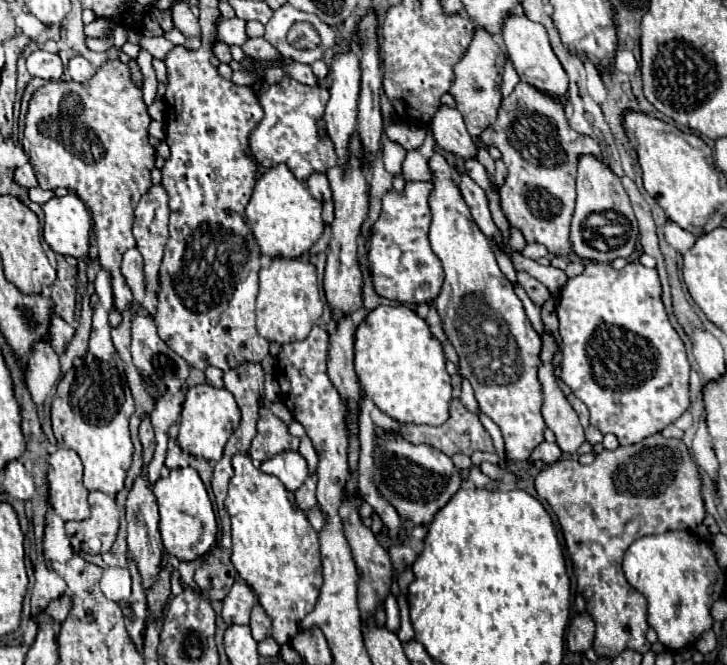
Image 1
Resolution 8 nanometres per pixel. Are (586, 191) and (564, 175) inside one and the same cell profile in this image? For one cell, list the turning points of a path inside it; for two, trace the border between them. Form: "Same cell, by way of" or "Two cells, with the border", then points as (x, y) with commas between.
Two cells, with the border (570, 243), (570, 224), (576, 205), (577, 159), (579, 155), (584, 154), (593, 154), (599, 156), (599, 159), (603, 159)

